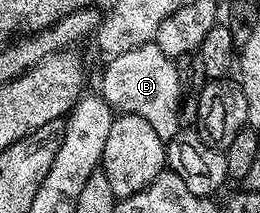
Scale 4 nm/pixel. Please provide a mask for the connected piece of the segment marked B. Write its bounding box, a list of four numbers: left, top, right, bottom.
[100,43,180,141]

